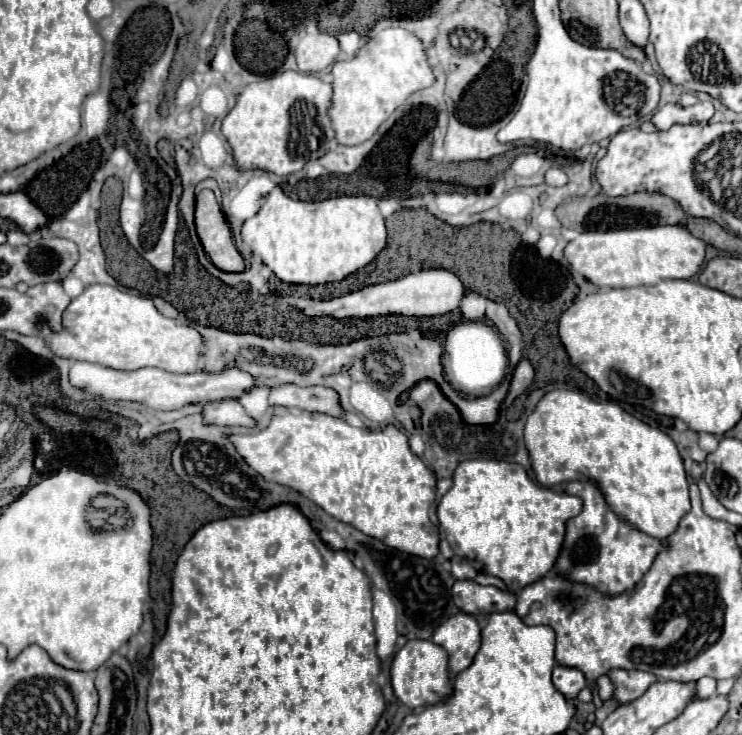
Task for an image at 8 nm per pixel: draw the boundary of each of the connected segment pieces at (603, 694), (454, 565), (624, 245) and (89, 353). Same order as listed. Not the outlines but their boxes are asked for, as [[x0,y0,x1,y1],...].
[[596,675,614,701],[450,555,478,579],[564,225,706,287],[40,285,204,373]]

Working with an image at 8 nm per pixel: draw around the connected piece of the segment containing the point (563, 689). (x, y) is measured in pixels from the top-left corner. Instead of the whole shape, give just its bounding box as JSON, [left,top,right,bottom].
[552,665,588,699]

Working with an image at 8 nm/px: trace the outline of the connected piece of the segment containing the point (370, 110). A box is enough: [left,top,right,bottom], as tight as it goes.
[330,27,434,145]

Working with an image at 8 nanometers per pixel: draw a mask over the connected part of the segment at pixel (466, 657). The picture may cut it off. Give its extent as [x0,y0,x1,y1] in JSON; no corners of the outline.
[432,613,480,675]

